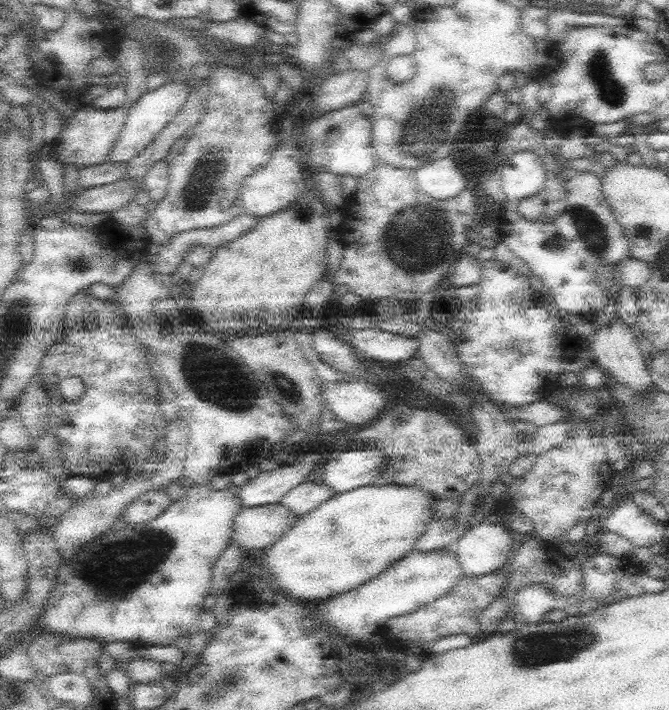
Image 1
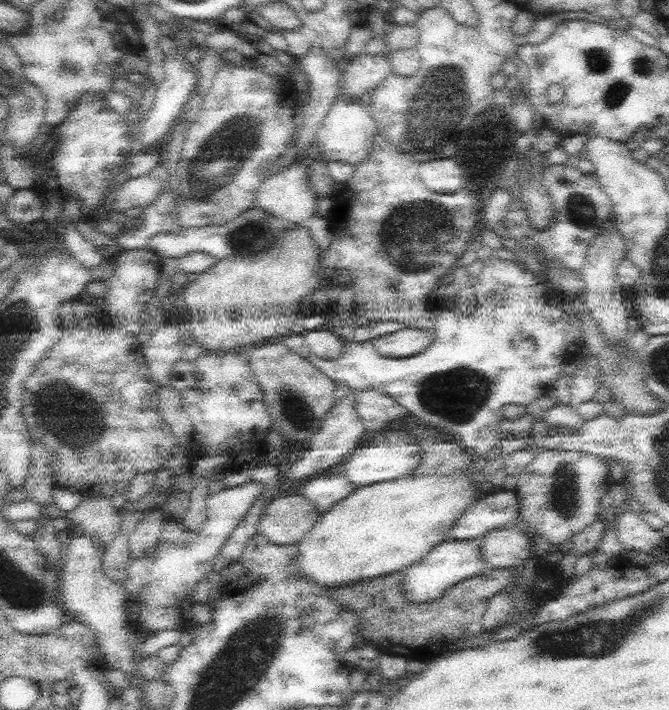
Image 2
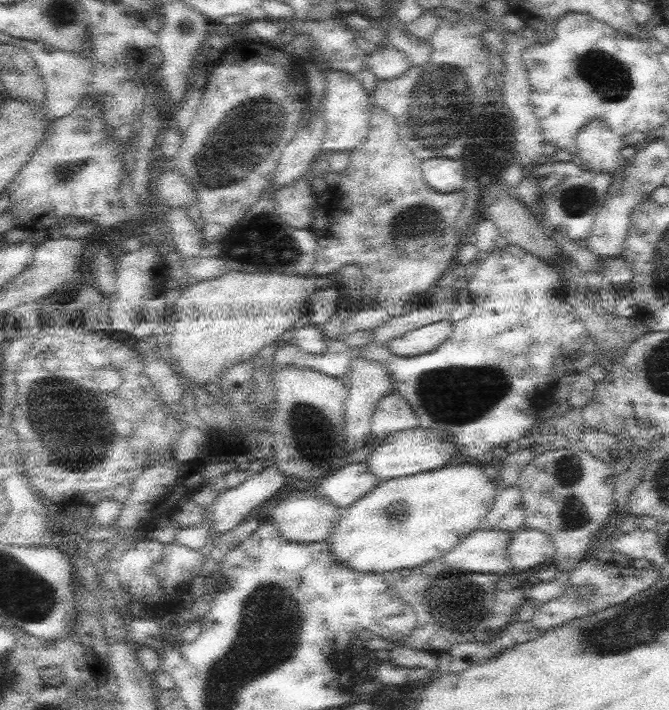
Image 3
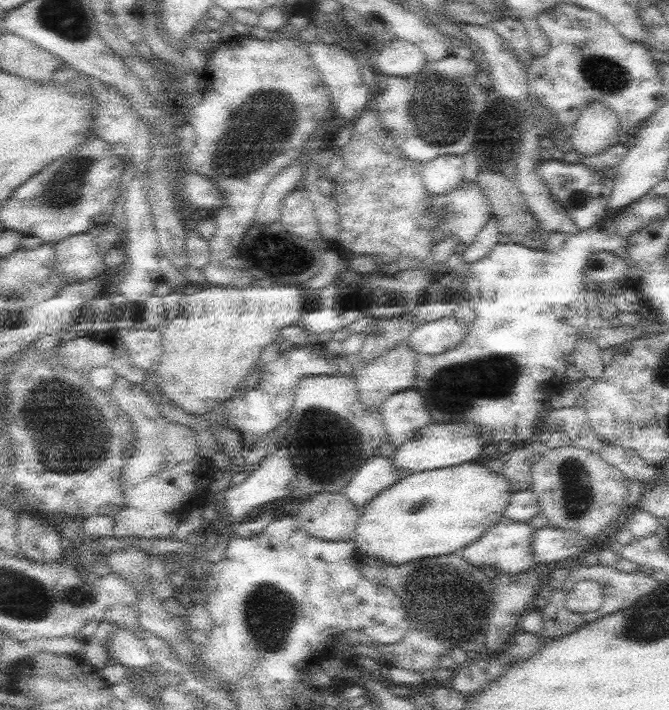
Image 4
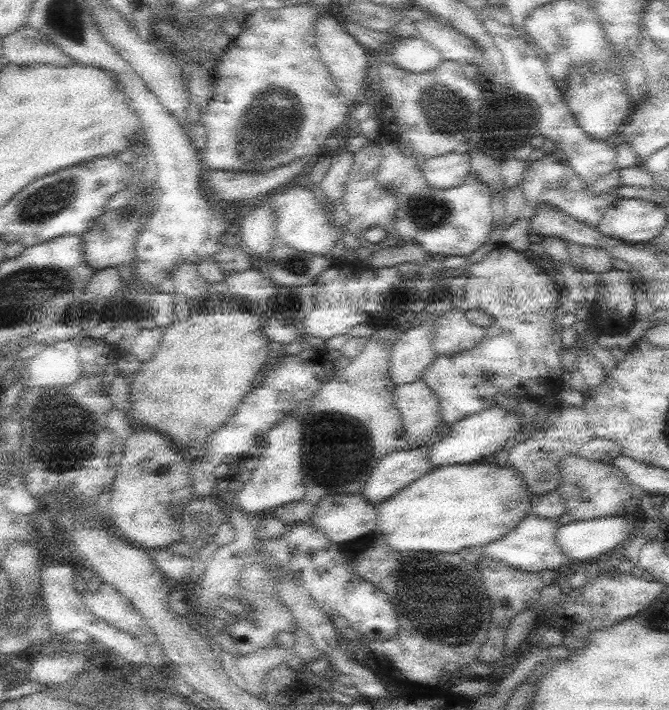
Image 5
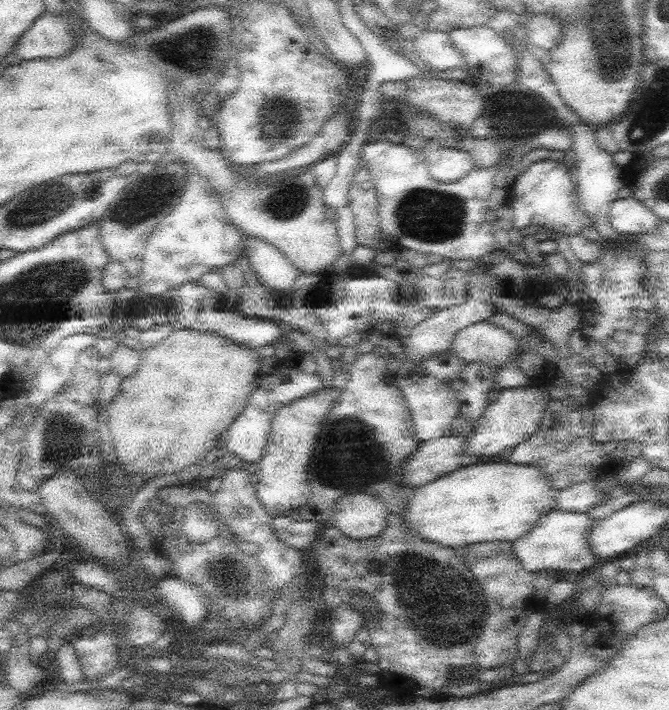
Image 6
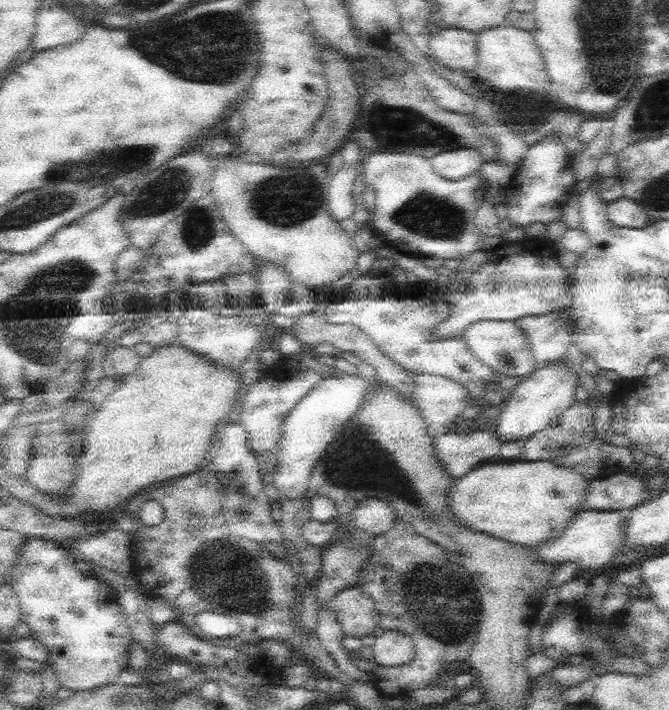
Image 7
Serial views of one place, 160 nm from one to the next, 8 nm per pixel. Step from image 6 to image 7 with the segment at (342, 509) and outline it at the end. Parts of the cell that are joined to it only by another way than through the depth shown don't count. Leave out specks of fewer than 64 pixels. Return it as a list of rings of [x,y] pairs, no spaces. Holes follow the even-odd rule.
[[[376,497],[362,499],[352,514],[354,521],[351,528],[368,531],[374,536],[389,531],[398,520],[390,502]]]

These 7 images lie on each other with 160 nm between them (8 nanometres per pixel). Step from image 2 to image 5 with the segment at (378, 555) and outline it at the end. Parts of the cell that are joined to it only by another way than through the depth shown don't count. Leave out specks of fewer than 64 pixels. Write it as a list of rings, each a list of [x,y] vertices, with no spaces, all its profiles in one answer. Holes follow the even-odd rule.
[[[471,463],[438,467],[378,506],[376,532],[384,535],[387,544],[398,552],[458,552],[473,547],[484,548],[518,527],[528,516],[533,497],[524,478],[507,464]]]

